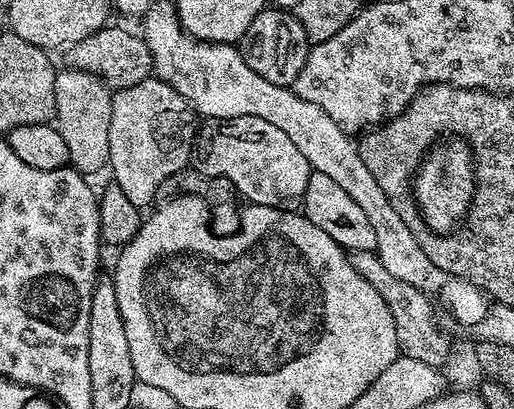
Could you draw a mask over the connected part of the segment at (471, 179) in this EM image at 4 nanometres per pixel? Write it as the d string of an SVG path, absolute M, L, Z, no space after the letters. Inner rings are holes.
M455 136L437 141L424 155L410 185L412 197L428 229L435 235L453 233L467 219L476 191L476 168L471 147L463 138Z

